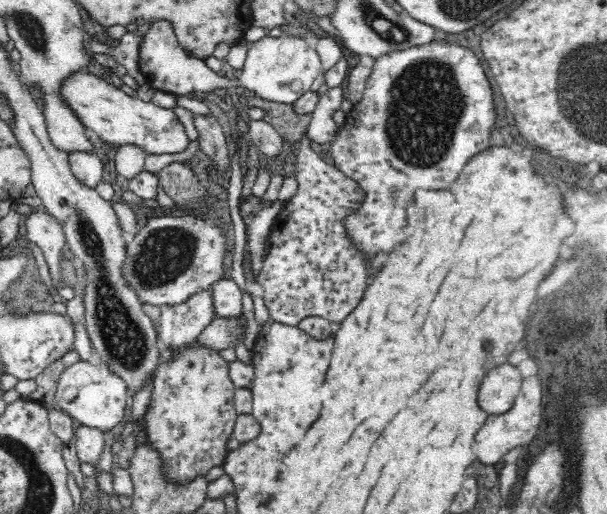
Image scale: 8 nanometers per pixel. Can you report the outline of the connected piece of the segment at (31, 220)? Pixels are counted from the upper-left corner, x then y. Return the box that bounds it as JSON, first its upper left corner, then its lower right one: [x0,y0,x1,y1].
[23,209,67,290]

